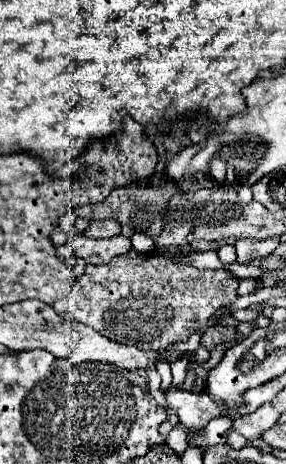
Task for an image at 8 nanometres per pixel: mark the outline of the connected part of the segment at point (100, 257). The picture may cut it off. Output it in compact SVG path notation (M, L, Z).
M77 234L75 238L71 238L69 246L73 248L75 256L81 256L87 264L107 264L111 258L127 254L131 250L131 240L125 236L95 240L95 238Z

